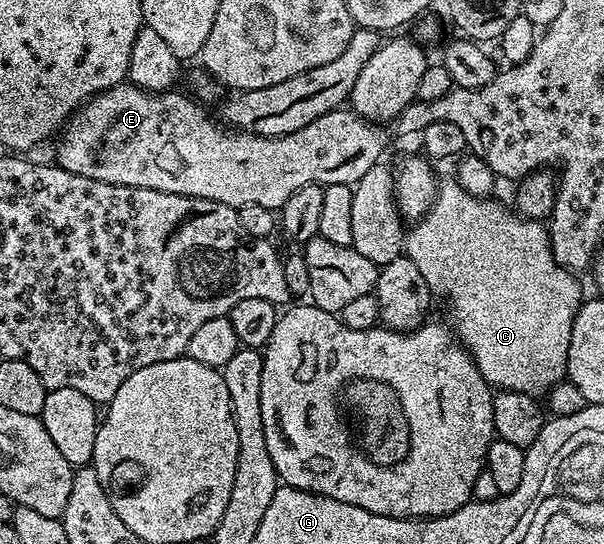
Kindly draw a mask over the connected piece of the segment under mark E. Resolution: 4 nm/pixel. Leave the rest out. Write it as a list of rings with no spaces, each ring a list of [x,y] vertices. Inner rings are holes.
[[[124,81],[118,83],[116,87],[110,87],[109,90],[103,91],[99,95],[94,95],[93,98],[86,100],[83,106],[67,120],[61,132],[63,144],[59,147],[58,166],[64,167],[69,173],[77,173],[81,177],[89,177],[90,179],[105,181],[113,185],[144,187],[145,189],[157,189],[161,193],[177,193],[178,195],[188,195],[198,199],[221,201],[225,205],[236,209],[245,205],[265,205],[265,209],[278,212],[279,208],[285,205],[285,201],[289,201],[289,197],[293,197],[293,193],[297,193],[297,189],[314,183],[318,183],[323,187],[345,185],[346,183],[354,185],[361,177],[365,177],[365,173],[369,173],[369,169],[373,169],[375,163],[384,158],[383,150],[387,147],[387,135],[383,131],[386,130],[380,124],[372,123],[370,119],[364,119],[363,116],[350,109],[340,109],[325,113],[325,117],[317,117],[317,121],[309,121],[309,125],[305,125],[305,129],[297,129],[297,133],[289,133],[288,135],[254,135],[248,131],[228,129],[219,121],[214,123],[207,116],[208,108],[204,104],[196,101],[190,94],[178,95],[177,92],[178,90],[175,89],[166,93],[142,91],[134,83]]]

